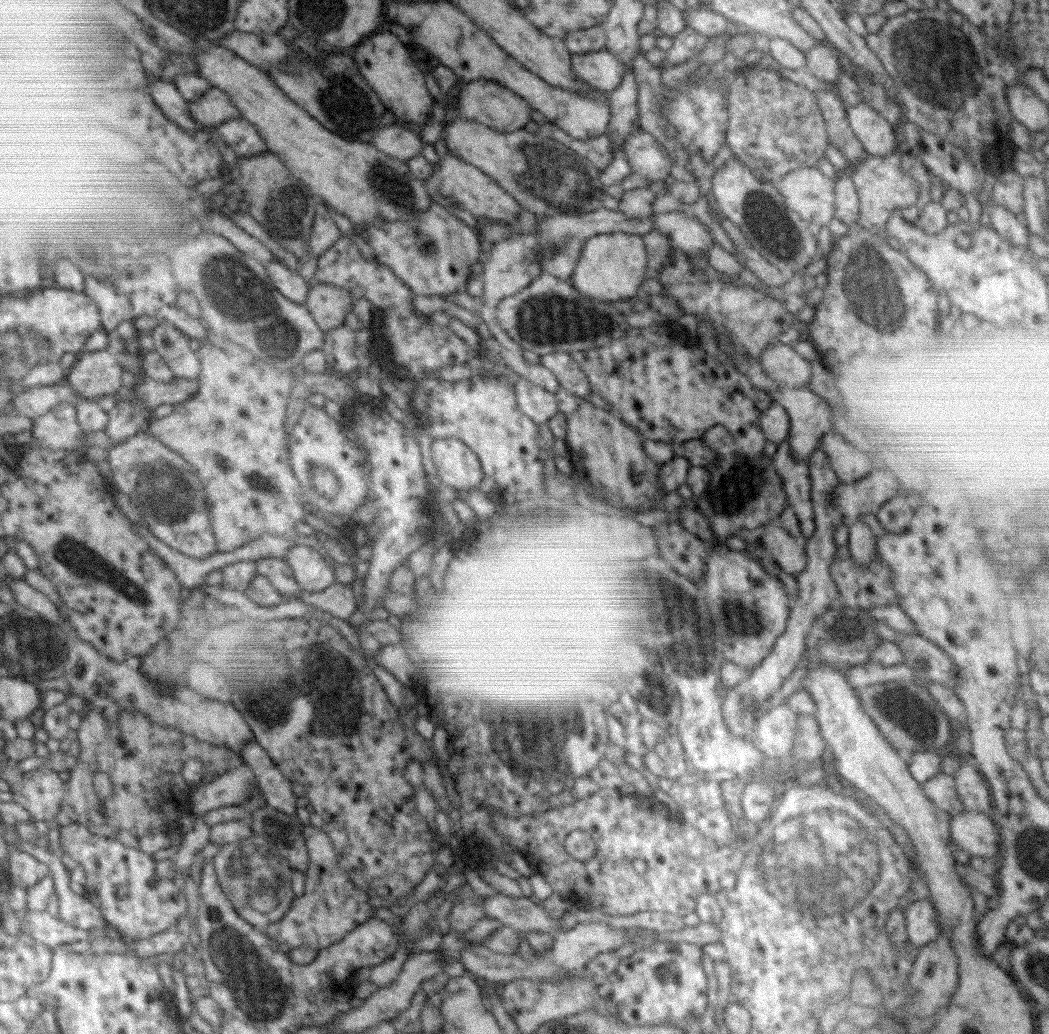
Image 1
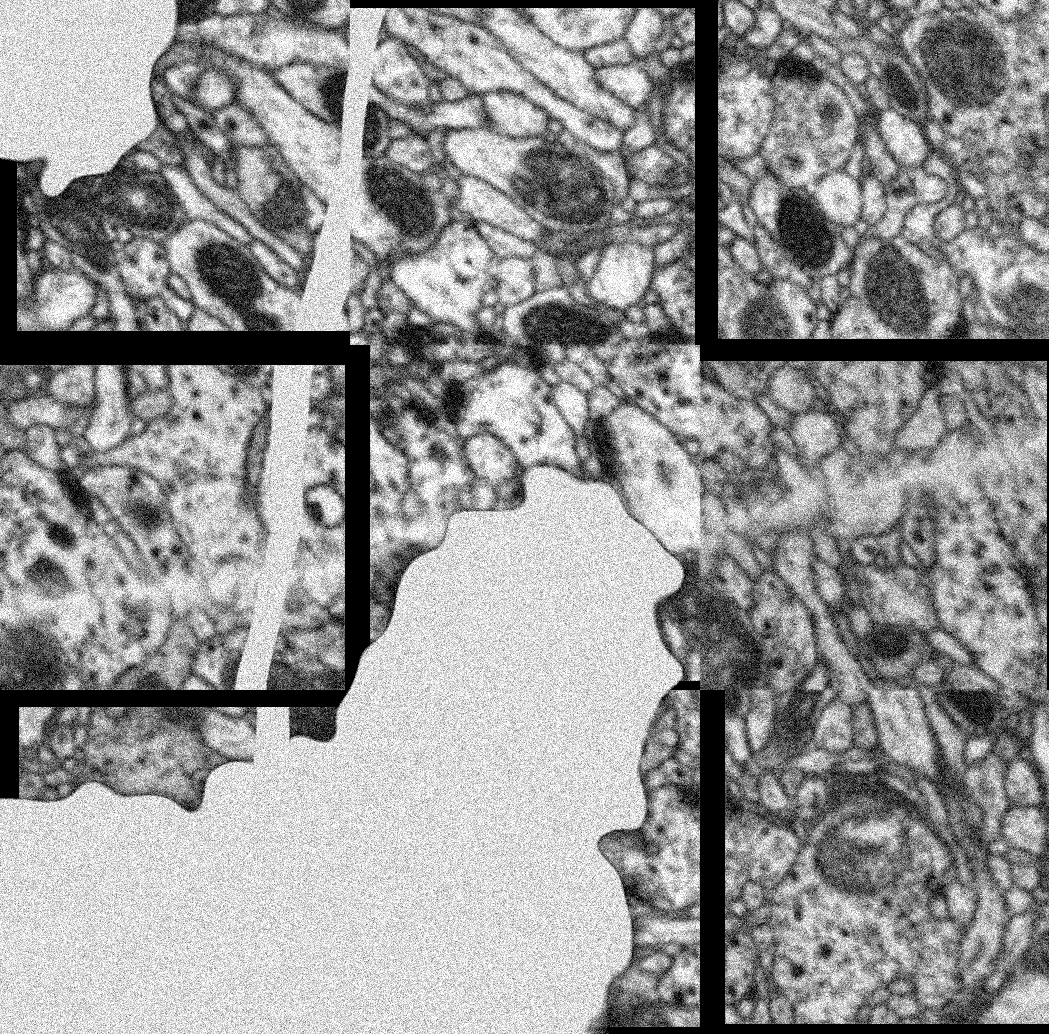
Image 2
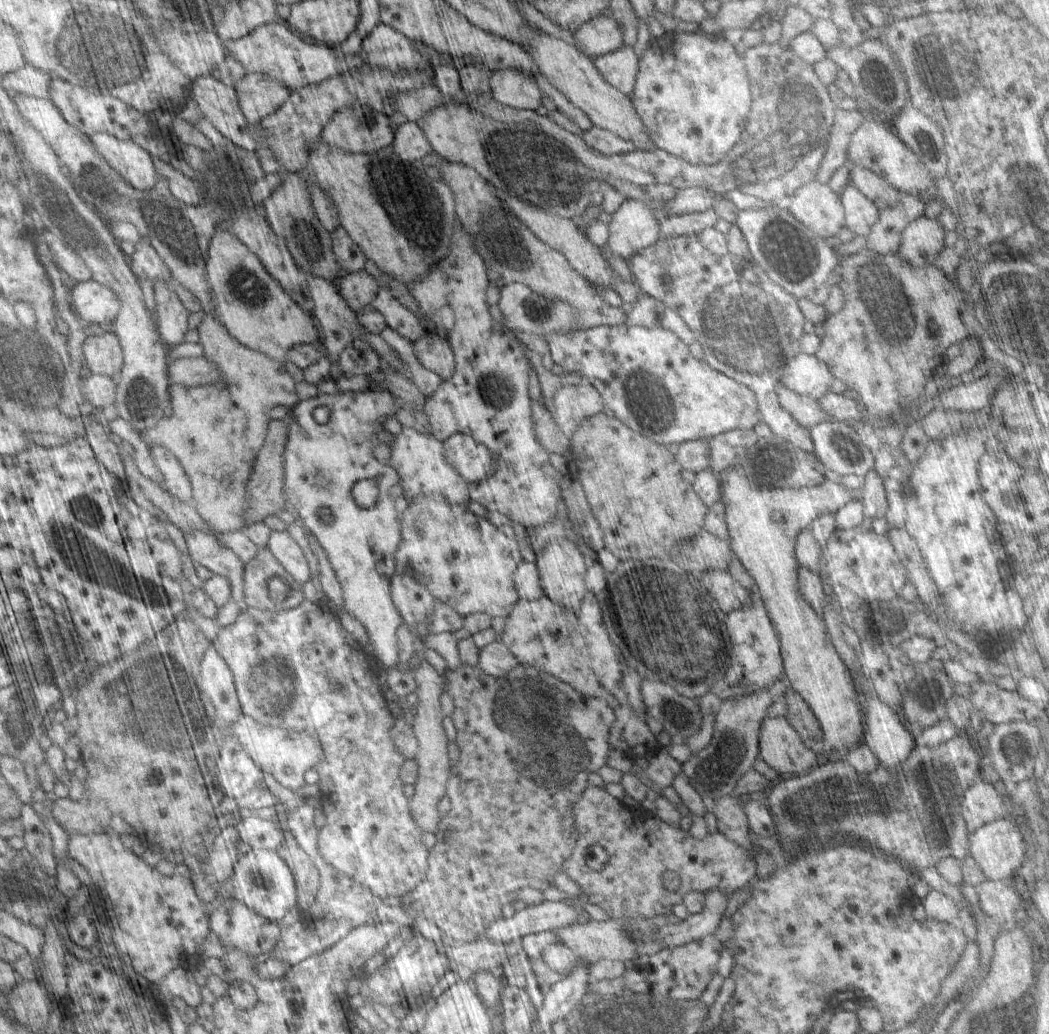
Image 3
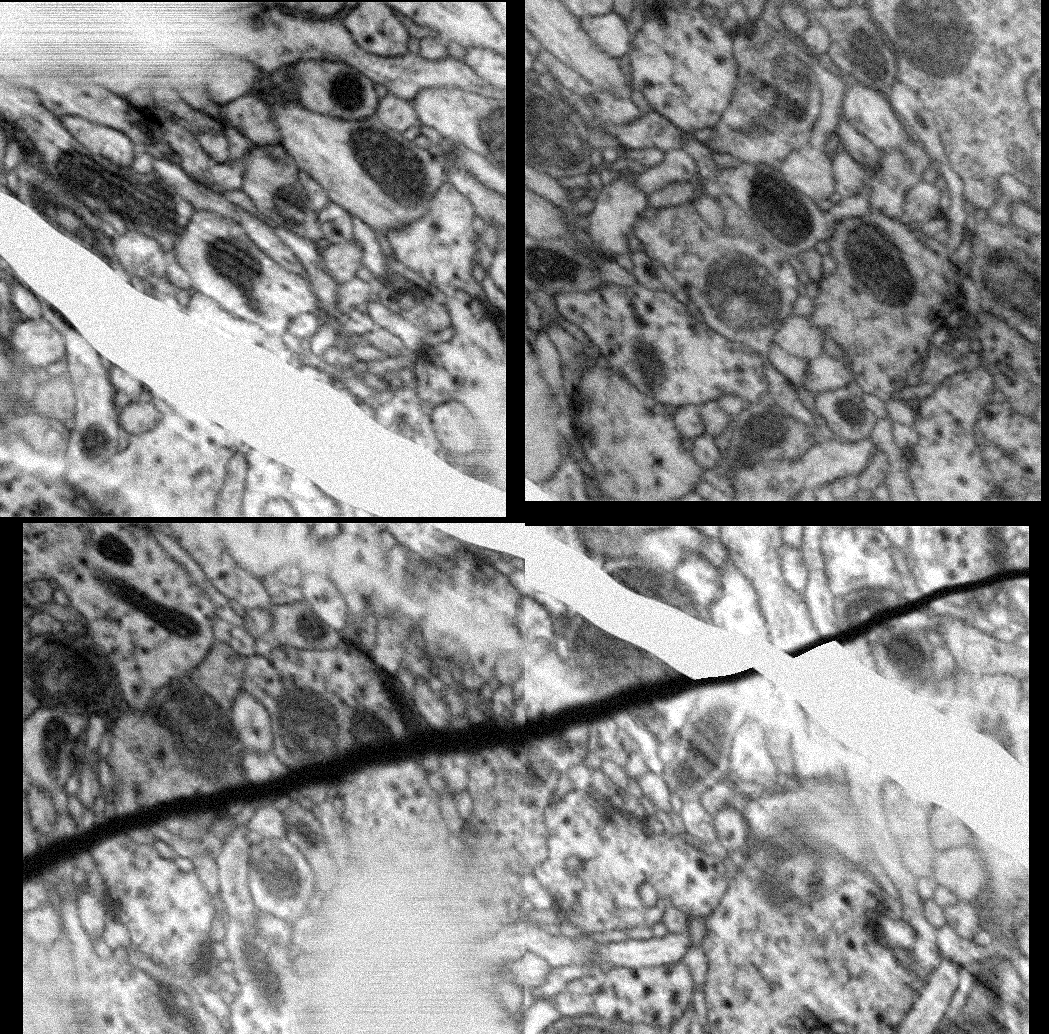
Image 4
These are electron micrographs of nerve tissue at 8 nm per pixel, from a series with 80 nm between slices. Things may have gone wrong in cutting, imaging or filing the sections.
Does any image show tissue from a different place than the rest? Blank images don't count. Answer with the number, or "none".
none

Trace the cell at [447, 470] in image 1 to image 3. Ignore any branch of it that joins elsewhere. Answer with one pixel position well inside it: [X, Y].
[471, 459]

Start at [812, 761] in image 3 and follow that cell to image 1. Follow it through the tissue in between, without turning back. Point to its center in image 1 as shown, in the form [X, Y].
[774, 732]

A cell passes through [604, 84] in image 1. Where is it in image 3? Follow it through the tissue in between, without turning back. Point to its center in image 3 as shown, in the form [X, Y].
[619, 69]

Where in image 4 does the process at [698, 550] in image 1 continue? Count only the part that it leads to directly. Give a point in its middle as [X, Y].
[696, 573]

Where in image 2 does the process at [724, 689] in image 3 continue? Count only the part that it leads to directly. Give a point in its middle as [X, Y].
[781, 625]

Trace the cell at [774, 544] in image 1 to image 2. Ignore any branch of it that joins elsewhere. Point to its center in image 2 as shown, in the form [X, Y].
[829, 582]

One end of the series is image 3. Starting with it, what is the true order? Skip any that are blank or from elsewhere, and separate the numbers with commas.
3, 4, 2, 1

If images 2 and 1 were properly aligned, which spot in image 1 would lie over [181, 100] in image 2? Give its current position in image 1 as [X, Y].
[199, 117]

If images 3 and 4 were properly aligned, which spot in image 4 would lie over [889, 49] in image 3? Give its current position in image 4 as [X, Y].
[880, 18]

